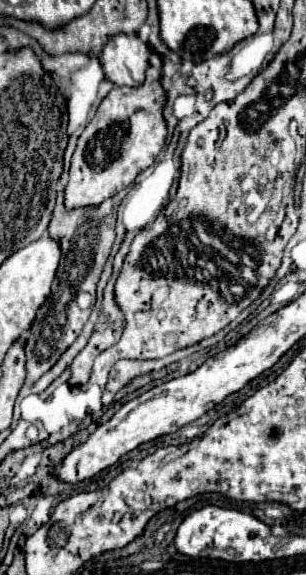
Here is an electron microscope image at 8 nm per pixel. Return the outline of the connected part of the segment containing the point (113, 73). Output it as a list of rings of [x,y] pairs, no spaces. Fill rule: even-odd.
[[[116,34],[102,48],[100,62],[112,84],[140,86],[148,68],[148,46],[136,34]]]

